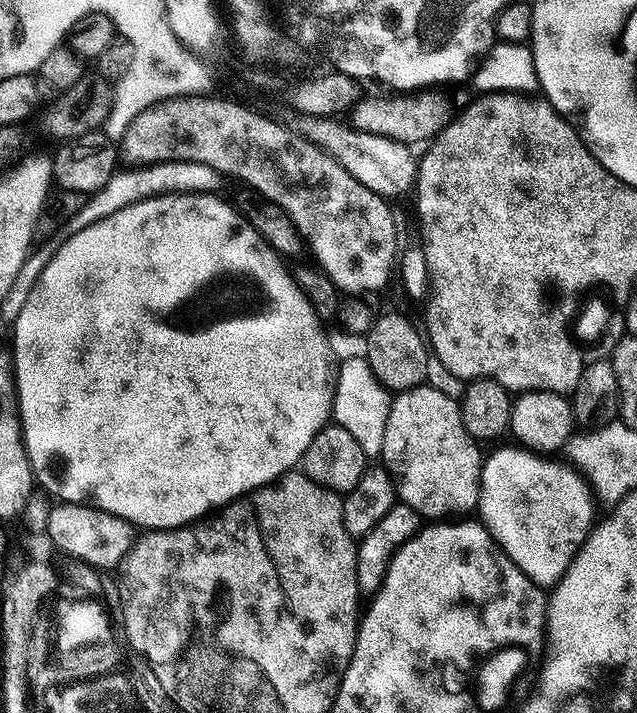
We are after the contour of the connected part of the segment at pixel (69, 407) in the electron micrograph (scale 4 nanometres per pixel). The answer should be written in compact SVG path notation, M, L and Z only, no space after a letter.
M210 192L178 193L176 195L151 197L148 200L134 202L117 213L110 214L100 221L86 226L62 245L50 258L47 266L40 271L34 290L30 290L30 298L26 298L26 306L22 306L22 314L18 314L15 324L11 325L12 367L16 373L16 399L20 402L20 425L24 428L24 445L28 451L28 461L32 467L35 483L44 489L48 496L65 504L92 504L96 508L106 510L110 514L118 514L118 518L126 518L137 529L155 530L158 528L180 528L183 524L191 524L226 504L238 499L246 492L262 488L274 480L280 479L286 472L293 471L300 459L306 454L306 446L314 442L314 438L322 429L327 428L332 420L332 396L334 393L334 360L328 355L328 336L320 332L321 317L316 315L316 306L307 294L302 291L299 280L283 264L281 253L278 253L262 238L262 234L243 215L232 208L220 197Z

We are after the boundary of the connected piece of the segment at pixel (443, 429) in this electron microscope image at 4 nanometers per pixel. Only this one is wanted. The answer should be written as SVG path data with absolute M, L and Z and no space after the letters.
M421 386L392 396L390 414L386 418L386 434L380 456L396 485L399 503L410 506L422 518L440 522L445 518L460 518L477 507L480 502L481 445L466 430L462 422L460 405L451 400L440 388Z

